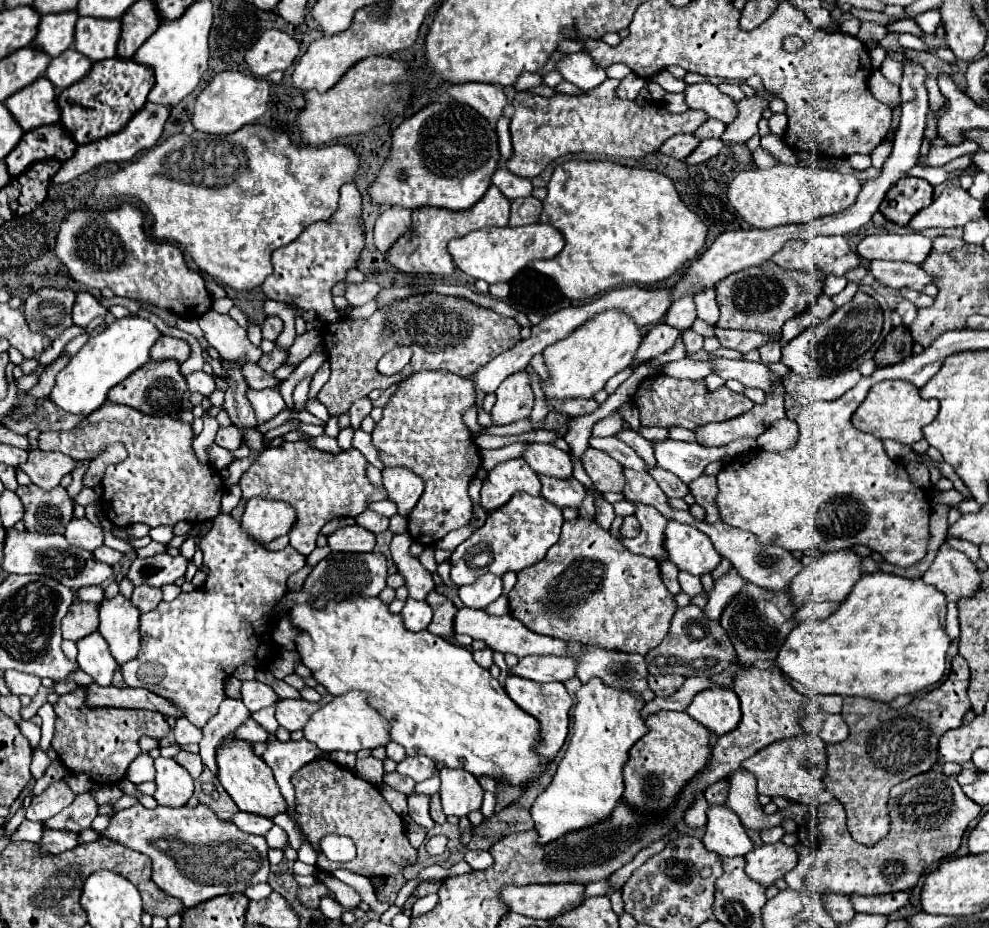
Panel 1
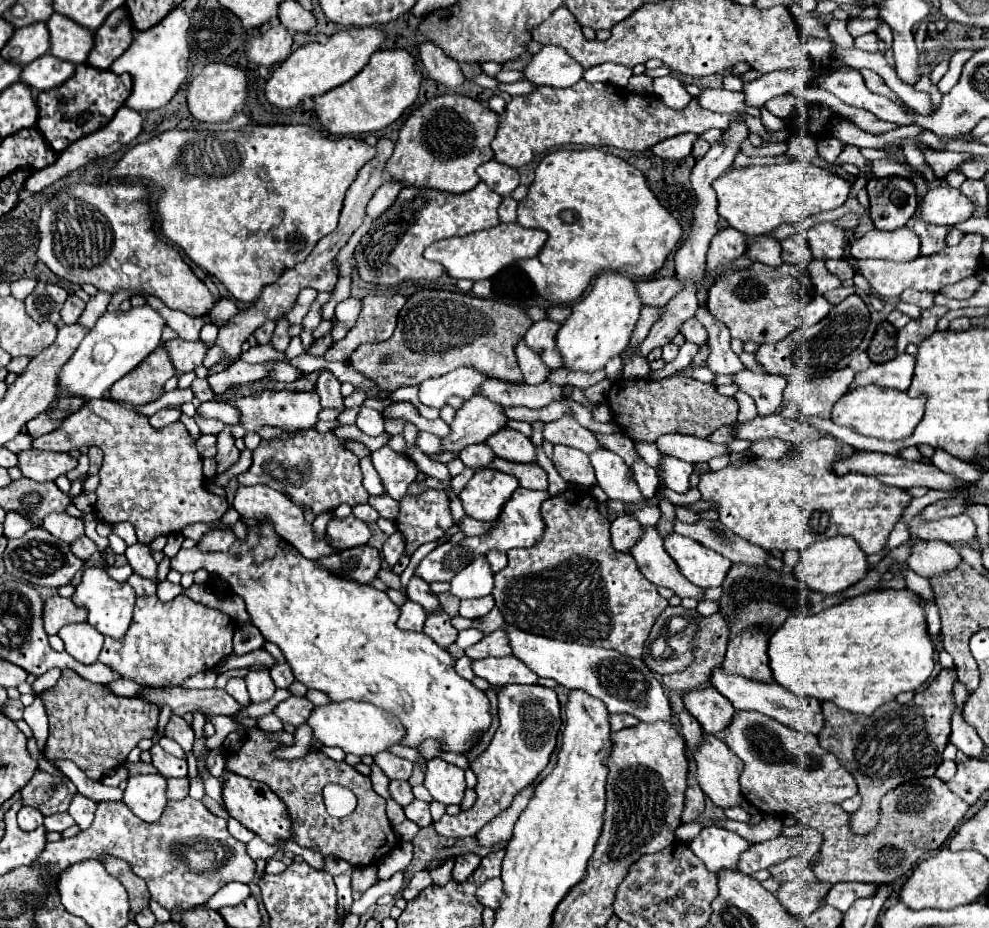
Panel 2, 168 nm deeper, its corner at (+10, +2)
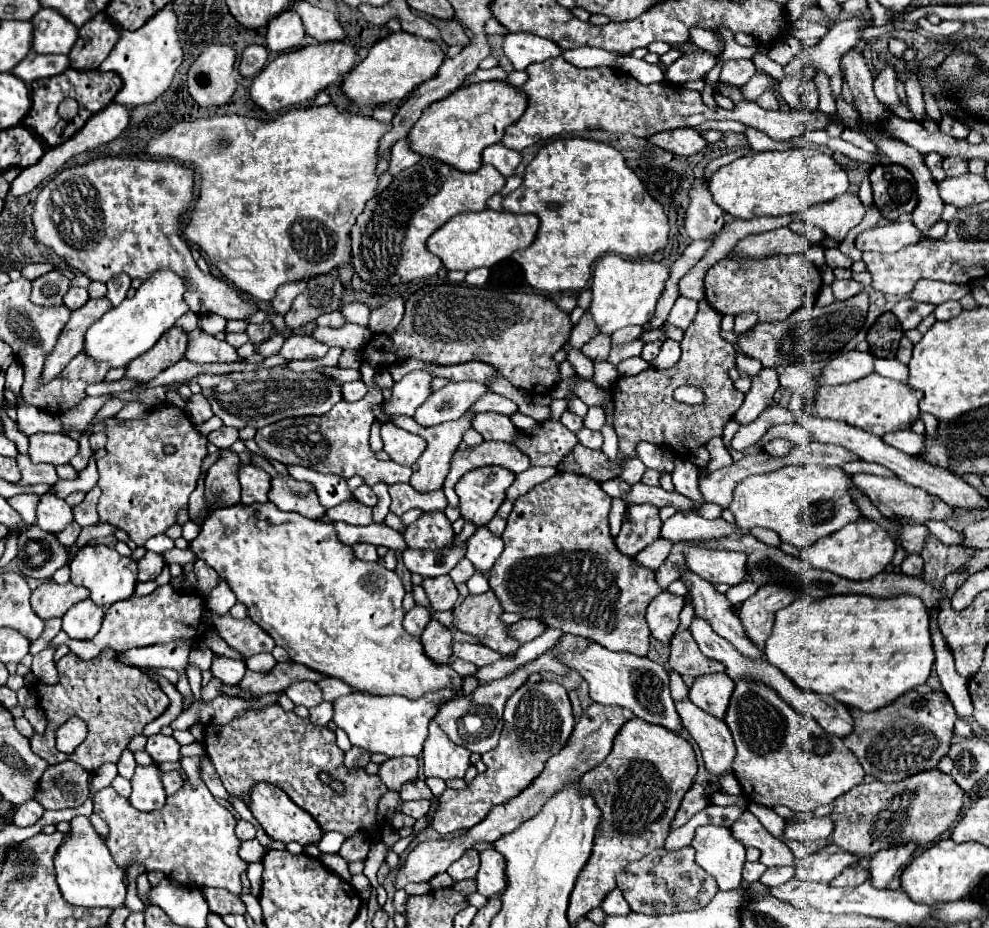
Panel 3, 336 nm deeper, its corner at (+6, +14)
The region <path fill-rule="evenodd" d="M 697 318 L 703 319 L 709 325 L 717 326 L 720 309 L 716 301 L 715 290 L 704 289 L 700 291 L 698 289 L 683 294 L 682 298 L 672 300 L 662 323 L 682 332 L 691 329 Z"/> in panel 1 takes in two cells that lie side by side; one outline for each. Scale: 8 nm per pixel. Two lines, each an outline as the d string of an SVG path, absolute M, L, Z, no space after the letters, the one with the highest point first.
M700 289L694 290L694 292L683 294L682 298L672 300L662 323L677 329L679 332L691 329L698 318L694 298L699 292L701 292Z
M704 289L695 296L696 313L699 319L705 323L717 326L720 318L720 309L716 301L716 291Z

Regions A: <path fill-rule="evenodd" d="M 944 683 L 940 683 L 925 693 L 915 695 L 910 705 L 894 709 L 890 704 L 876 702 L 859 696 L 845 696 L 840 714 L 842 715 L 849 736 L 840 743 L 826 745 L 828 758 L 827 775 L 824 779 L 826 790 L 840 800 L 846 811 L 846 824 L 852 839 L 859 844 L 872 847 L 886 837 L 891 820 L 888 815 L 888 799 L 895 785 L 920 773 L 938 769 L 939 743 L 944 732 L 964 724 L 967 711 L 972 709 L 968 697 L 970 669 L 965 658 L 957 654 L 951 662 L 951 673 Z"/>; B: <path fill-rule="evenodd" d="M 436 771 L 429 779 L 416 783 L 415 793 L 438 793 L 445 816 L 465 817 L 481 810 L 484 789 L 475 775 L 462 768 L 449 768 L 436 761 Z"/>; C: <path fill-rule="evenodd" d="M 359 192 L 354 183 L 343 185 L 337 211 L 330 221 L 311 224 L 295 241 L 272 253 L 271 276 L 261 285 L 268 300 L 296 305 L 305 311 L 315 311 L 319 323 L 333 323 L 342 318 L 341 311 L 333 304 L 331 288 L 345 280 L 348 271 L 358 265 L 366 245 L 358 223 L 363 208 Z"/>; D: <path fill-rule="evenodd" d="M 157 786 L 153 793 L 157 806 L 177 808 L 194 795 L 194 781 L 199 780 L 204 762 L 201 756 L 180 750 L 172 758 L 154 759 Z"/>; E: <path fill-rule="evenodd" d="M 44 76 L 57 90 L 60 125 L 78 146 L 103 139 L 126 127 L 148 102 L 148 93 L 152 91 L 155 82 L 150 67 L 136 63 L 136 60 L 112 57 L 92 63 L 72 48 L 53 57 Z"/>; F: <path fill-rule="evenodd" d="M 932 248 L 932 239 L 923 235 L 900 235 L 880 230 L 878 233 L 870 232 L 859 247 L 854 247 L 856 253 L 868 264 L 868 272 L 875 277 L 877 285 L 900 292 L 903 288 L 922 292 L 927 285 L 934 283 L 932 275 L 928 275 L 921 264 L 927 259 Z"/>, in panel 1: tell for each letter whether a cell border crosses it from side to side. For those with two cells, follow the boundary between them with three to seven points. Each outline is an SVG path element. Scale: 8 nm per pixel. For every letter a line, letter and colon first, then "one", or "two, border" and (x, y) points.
A: one
B: two, border (445, 766), (438, 773), (440, 778), (438, 792)
C: one
D: two, border (172, 757), (184, 768), (194, 780)
E: two, border (93, 63), (81, 78), (57, 92)
F: two, border (867, 263), (873, 259), (889, 259), (920, 264)

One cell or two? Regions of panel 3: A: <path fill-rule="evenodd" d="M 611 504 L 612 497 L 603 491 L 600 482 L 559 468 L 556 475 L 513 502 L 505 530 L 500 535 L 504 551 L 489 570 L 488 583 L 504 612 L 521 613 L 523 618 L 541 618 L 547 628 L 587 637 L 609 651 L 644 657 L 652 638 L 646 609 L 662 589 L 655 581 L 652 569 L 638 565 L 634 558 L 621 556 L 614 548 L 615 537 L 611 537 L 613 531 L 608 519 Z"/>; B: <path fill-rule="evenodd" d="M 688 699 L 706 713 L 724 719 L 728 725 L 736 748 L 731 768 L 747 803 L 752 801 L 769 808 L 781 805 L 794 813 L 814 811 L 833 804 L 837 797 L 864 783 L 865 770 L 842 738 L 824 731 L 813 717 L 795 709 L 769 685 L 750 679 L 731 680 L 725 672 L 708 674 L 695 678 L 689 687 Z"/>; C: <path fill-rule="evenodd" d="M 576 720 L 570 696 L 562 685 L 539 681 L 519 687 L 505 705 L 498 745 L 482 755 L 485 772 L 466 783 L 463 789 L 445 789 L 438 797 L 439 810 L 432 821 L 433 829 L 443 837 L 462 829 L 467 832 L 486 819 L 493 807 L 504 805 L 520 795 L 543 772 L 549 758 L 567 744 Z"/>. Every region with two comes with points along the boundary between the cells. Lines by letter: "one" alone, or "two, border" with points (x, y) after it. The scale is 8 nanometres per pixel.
A: one
B: two, border (734, 680), (734, 689), (728, 700), (724, 718)
C: one

